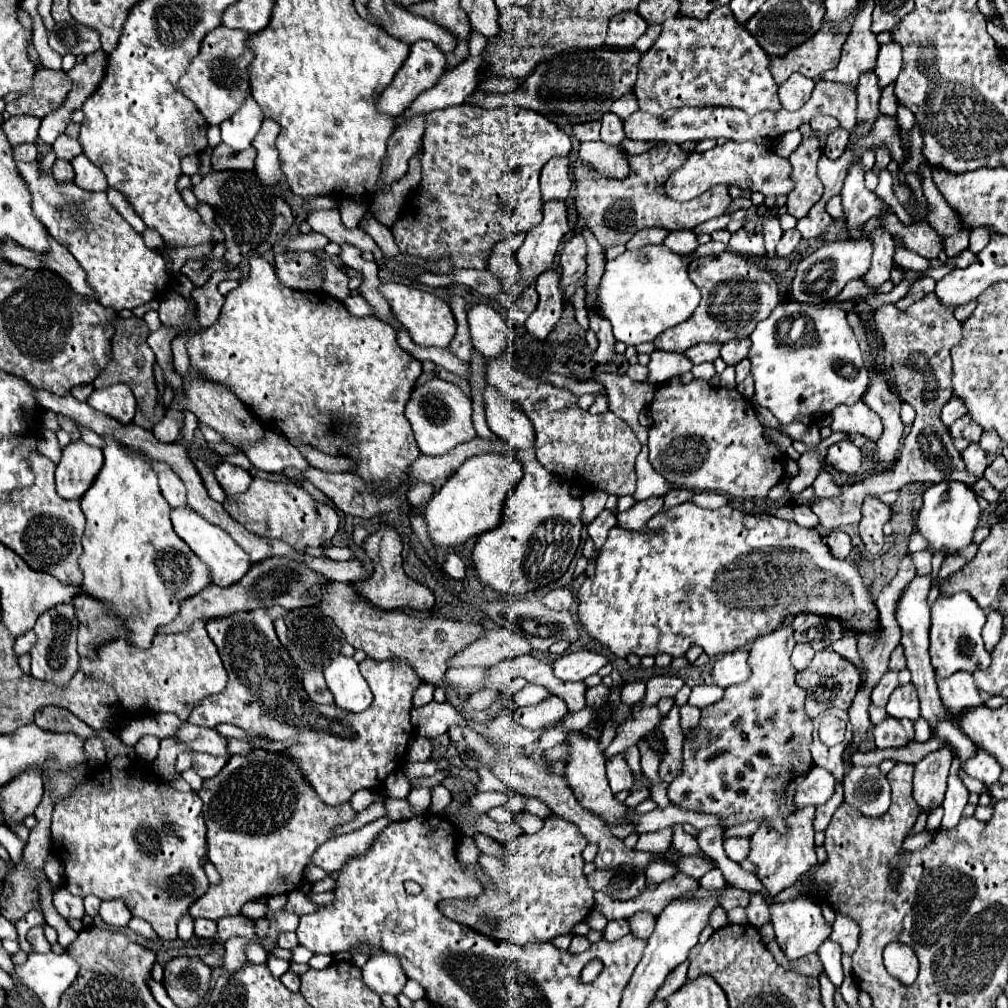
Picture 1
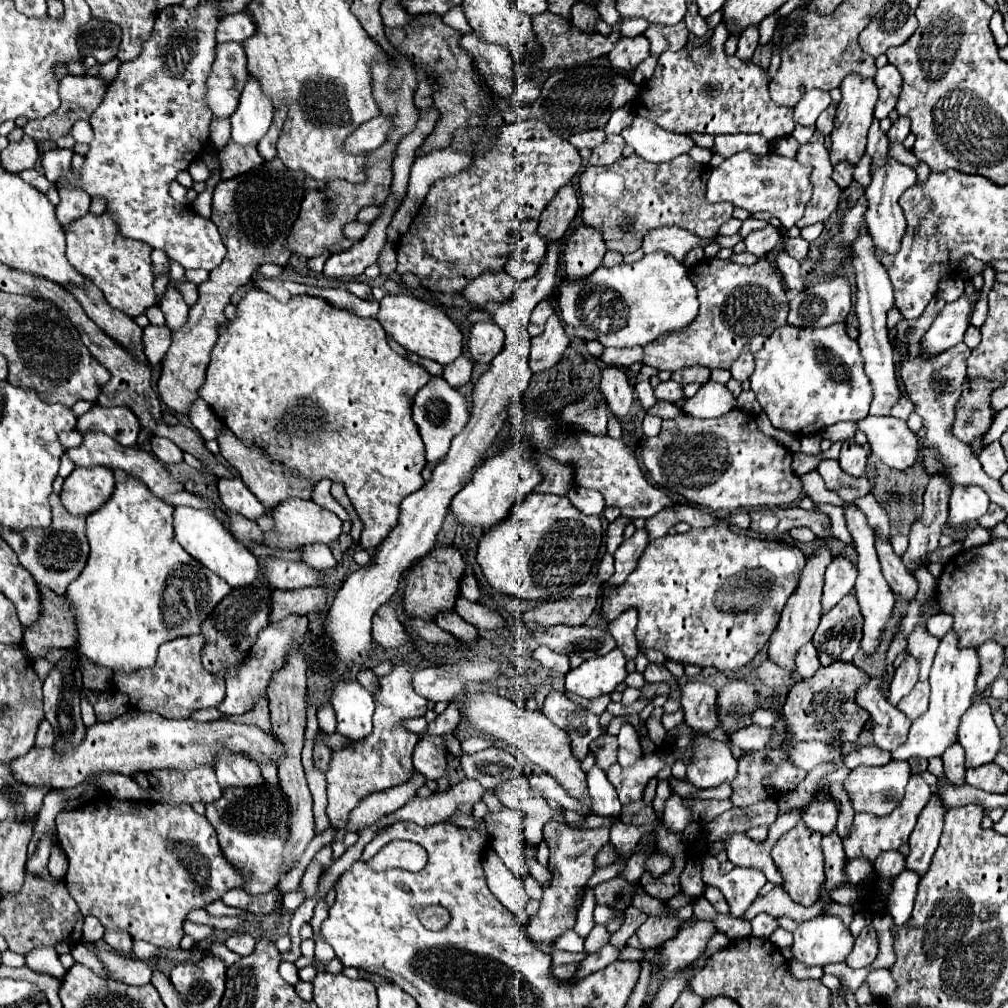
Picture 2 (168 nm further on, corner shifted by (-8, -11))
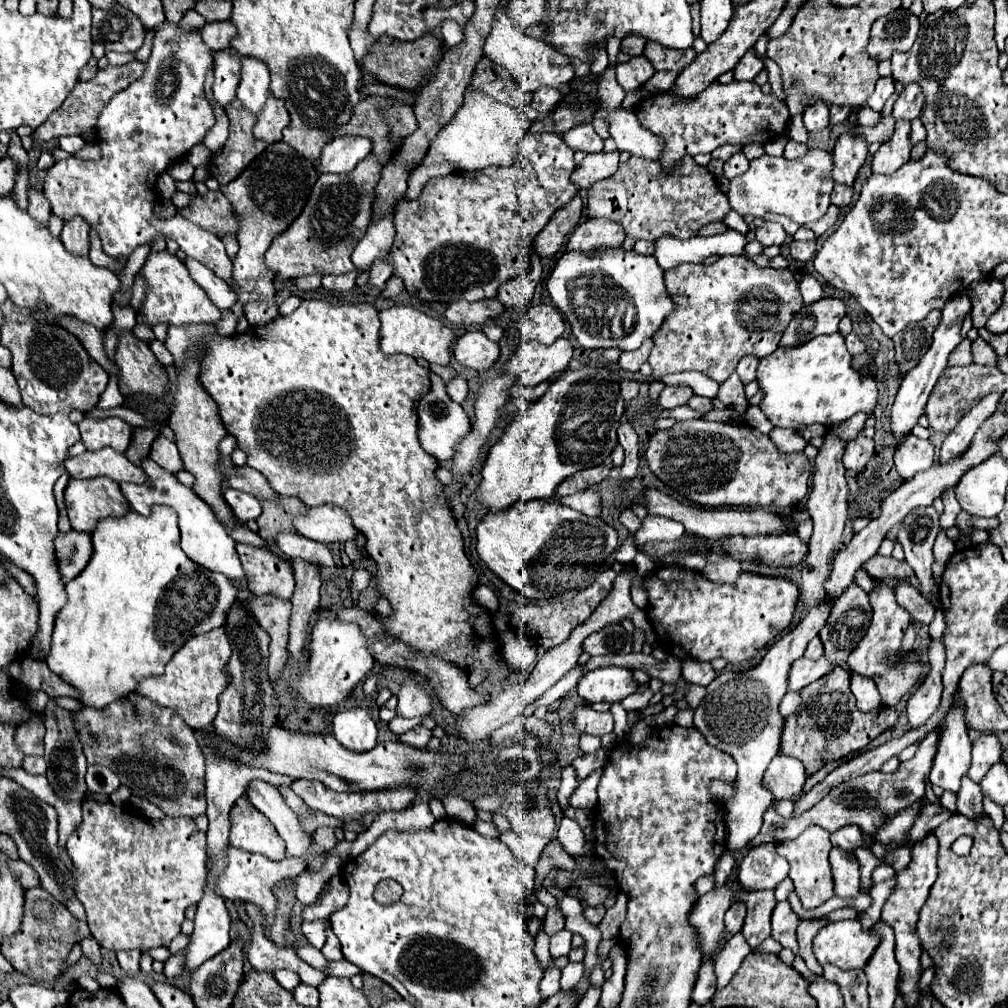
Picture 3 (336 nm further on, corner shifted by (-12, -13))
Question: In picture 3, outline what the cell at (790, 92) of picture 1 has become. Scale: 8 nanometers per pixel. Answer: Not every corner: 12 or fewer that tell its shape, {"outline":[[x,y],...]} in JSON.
{"outline":[[815,104],[803,112],[807,130],[829,126],[827,104]]}

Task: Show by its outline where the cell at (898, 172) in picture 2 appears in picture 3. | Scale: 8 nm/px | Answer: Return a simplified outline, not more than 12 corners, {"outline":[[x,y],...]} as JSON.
{"outline":[[911,122],[893,136],[873,156],[873,174],[893,174],[909,160]]}

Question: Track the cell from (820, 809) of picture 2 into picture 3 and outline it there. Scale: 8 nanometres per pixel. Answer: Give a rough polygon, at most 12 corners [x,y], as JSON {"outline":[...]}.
{"outline":[[857,826],[831,834],[833,846],[847,852],[867,846]]}

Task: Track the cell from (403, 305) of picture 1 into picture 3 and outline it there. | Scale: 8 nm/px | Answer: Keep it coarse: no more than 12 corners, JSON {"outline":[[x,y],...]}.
{"outline":[[411,306],[379,314],[379,346],[449,366],[455,334]]}

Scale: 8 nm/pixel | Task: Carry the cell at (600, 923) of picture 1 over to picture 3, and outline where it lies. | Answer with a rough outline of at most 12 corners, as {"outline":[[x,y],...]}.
{"outline":[[583,962],[562,970],[560,990],[575,987],[583,976]]}

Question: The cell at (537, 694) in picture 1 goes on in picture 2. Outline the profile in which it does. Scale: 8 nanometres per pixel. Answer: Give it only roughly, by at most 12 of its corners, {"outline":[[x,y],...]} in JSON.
{"outline":[[551,690],[541,712],[571,736],[577,756],[589,752],[599,716]]}

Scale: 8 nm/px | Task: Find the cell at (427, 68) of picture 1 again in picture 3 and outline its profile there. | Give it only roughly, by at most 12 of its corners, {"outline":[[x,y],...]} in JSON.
{"outline":[[361,136],[327,142],[317,160],[321,174],[347,174],[371,152]]}

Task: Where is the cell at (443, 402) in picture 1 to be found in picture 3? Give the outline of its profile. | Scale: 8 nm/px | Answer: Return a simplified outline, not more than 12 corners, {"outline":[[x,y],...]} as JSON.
{"outline":[[429,370],[417,436],[437,460],[451,460],[471,430],[463,408]]}

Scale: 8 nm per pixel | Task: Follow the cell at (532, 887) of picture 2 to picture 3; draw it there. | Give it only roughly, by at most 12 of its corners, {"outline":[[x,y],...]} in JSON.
{"outline":[[549,908],[543,930],[553,936],[565,928],[563,912]]}

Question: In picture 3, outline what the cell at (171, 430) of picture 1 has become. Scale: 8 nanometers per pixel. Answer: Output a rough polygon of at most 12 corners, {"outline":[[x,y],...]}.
{"outline":[[157,436],[149,458],[163,470],[179,472],[183,462],[173,440]]}

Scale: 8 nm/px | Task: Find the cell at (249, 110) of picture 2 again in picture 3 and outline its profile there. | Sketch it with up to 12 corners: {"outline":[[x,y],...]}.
{"outline":[[239,56],[237,98],[259,114],[269,94],[269,68]]}

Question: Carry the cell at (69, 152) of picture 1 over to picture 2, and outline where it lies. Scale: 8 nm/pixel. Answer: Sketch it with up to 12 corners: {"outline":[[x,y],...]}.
{"outline":[[49,150],[41,164],[51,184],[71,168],[73,150]]}

